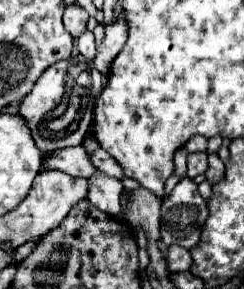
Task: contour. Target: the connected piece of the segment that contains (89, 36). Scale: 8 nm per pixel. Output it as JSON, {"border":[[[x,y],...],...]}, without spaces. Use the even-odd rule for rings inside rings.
{"border":[[[83,32],[77,40],[77,50],[79,54],[83,54],[87,60],[93,60],[95,58],[95,38],[93,38],[93,32]]]}

